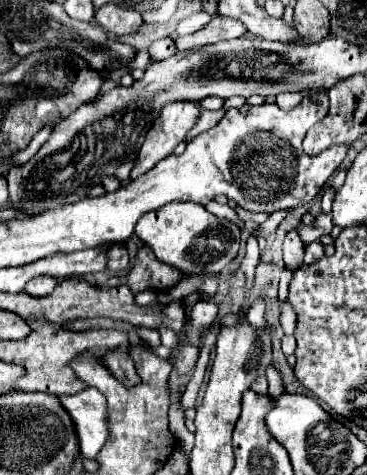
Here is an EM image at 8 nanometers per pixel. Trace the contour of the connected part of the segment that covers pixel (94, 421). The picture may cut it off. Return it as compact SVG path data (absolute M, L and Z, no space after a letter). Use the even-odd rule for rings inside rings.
M87 388L77 394L59 398L61 406L67 410L75 424L81 454L87 458L95 458L109 436L105 396L101 396L101 392L97 392L95 388Z

